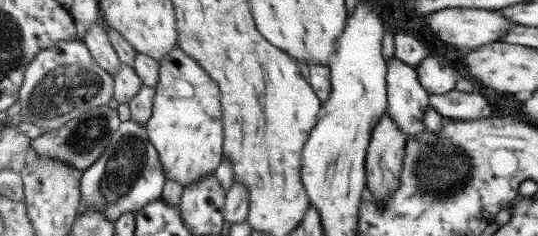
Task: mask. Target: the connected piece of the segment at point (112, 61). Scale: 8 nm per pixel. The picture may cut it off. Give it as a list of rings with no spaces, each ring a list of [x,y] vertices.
[[[102,20],[97,21],[91,29],[88,30],[84,41],[94,60],[98,61],[98,65],[106,69],[108,74],[116,76],[116,74],[120,72],[122,63],[109,39],[107,30],[106,24]]]

